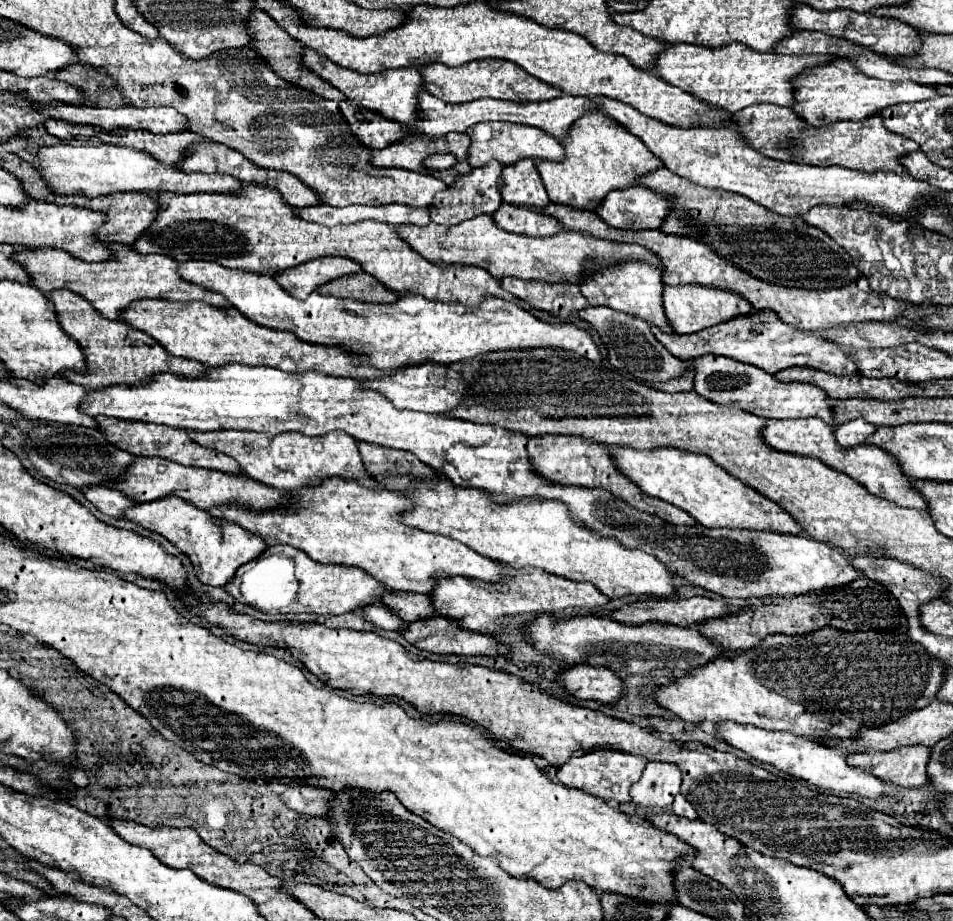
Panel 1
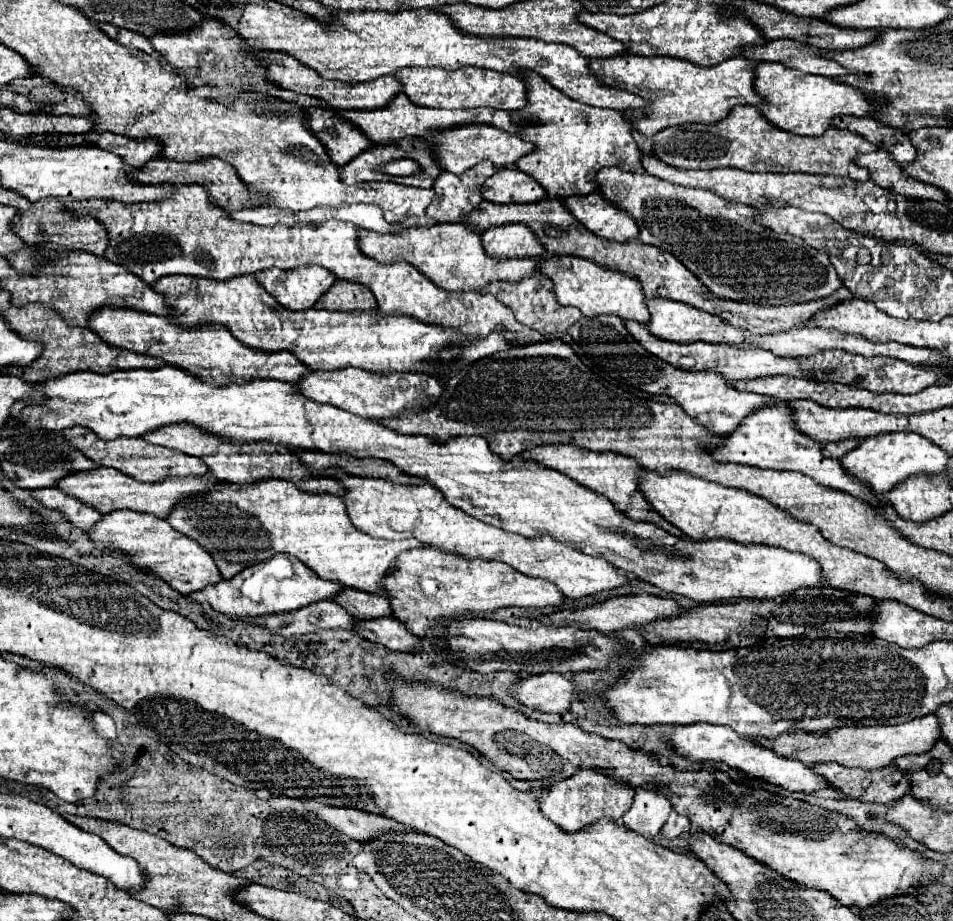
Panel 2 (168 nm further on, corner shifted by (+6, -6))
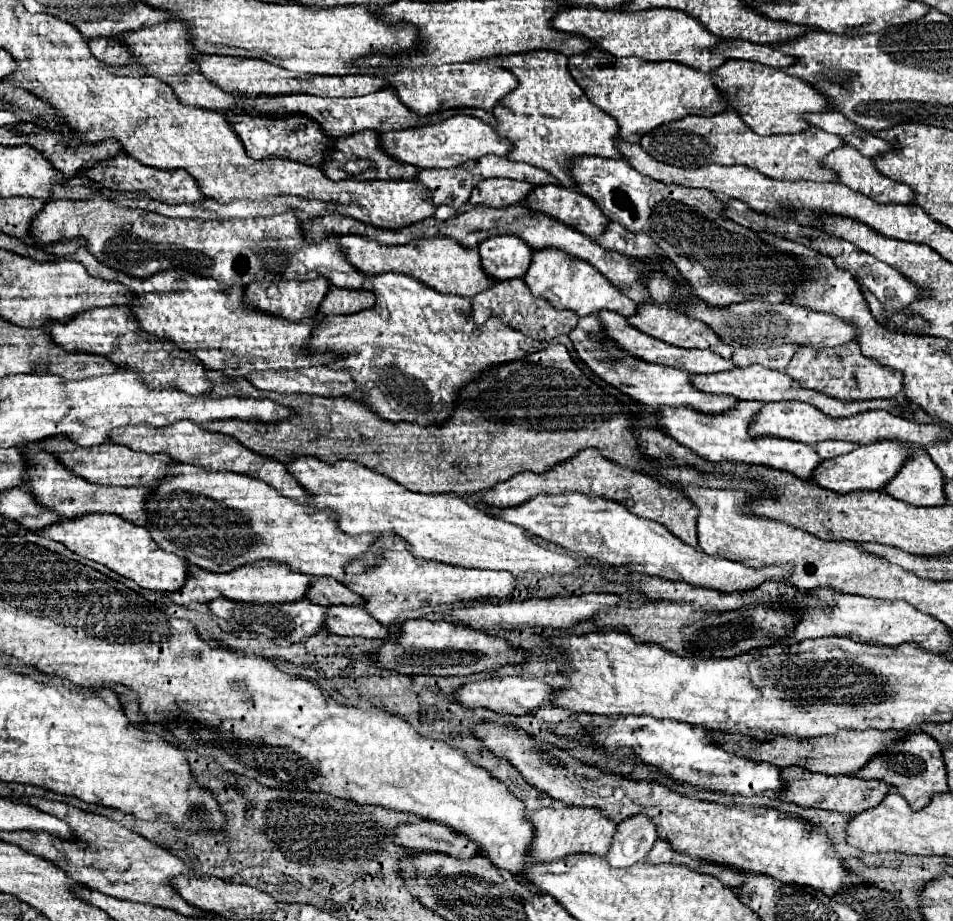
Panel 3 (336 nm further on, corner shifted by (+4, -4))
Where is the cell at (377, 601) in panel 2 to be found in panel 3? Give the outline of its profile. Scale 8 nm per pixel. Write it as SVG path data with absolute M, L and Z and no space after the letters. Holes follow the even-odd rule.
M321 577L311 581L311 589L307 593L307 599L313 603L331 607L331 605L365 605L365 599L351 591L347 585L331 579L331 577Z

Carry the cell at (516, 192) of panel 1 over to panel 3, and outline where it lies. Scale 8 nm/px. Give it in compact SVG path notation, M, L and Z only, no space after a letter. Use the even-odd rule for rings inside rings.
M483 179L473 193L469 203L473 205L489 205L489 207L507 207L523 201L535 185L527 181L515 181L515 179Z

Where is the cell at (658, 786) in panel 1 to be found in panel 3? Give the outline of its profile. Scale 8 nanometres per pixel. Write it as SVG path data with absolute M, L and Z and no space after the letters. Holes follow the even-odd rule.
M645 813L625 819L607 851L607 859L613 867L629 867L633 863L645 861L653 843L657 839L655 821Z

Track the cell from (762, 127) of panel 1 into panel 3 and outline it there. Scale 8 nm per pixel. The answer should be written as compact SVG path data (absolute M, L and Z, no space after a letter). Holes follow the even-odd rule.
M727 109L721 115L713 117L699 117L699 115L687 115L685 119L665 123L651 133L641 137L641 147L649 151L651 157L657 161L677 165L677 167L703 167L709 163L715 165L745 165L761 171L763 175L771 179L811 179L811 181L839 181L839 175L831 169L823 167L821 161L827 157L827 153L847 145L837 135L831 135L819 127L809 127L803 133L795 135L767 135L761 137L751 127L739 119L739 113L733 109Z

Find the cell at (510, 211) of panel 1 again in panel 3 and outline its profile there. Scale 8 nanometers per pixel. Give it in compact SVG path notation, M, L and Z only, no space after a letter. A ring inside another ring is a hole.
M495 235L495 239L485 239L477 249L485 273L499 281L525 277L533 255L533 249L517 235Z

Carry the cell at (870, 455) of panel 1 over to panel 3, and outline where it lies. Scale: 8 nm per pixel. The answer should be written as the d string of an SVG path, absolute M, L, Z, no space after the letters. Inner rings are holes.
M741 401L737 407L723 415L701 415L691 407L661 407L661 429L671 435L681 445L689 447L699 457L721 463L721 461L739 461L749 465L765 465L779 471L789 471L801 479L813 479L815 469L819 467L821 459L815 449L807 443L779 439L779 437L759 437L755 439L749 435L749 423L759 413L763 403L759 401Z

